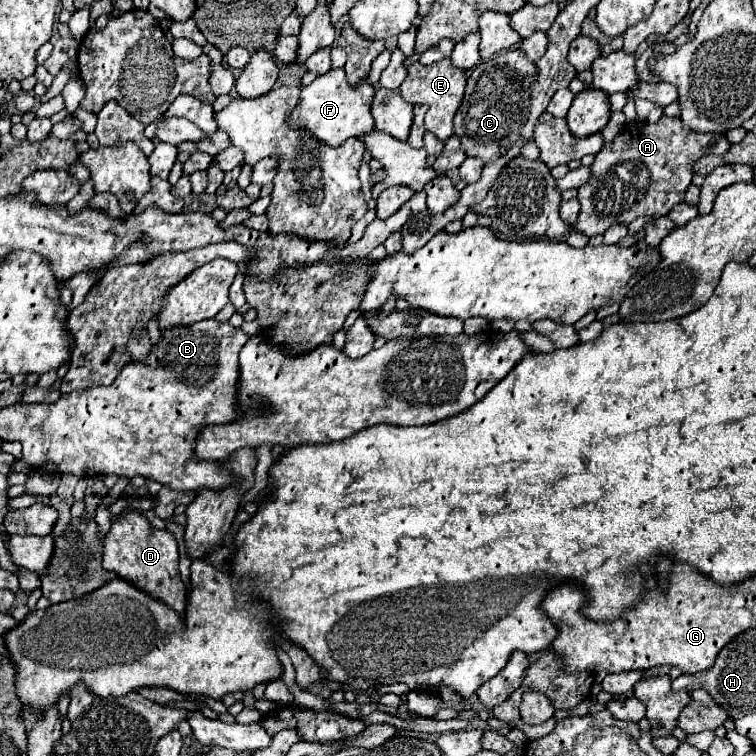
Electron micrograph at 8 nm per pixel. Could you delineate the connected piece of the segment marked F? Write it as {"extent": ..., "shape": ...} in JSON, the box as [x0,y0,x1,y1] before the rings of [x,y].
{"extent":[290,68,376,146],"shape":[[[332,68],[330,72],[318,76],[312,84],[302,88],[300,104],[294,108],[290,124],[294,124],[294,128],[300,126],[310,130],[318,140],[330,146],[340,146],[344,140],[352,136],[358,138],[374,128],[374,120],[370,114],[370,102],[374,92],[376,88],[368,78],[362,80],[362,84],[348,84],[346,72],[342,68]]]}

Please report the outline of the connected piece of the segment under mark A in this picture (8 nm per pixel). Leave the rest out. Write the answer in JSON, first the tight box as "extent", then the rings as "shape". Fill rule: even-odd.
{"extent":[574,116,731,236],"shape":[[[662,116],[656,124],[628,124],[624,126],[622,134],[614,142],[608,142],[602,146],[602,150],[596,154],[596,160],[592,164],[592,176],[590,180],[578,188],[578,200],[580,200],[580,214],[574,224],[574,230],[586,234],[586,236],[596,236],[604,234],[606,228],[612,224],[630,224],[632,220],[646,216],[646,218],[658,218],[666,216],[672,206],[684,202],[684,194],[688,186],[692,184],[692,168],[696,160],[704,154],[722,155],[731,146],[725,135],[700,134],[694,130],[688,130],[682,126],[680,118],[670,118]]]}

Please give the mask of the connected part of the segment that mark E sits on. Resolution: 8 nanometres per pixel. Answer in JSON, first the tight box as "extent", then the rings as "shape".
{"extent":[400,58,466,142],"shape":[[[450,58],[428,64],[428,66],[422,66],[420,62],[414,62],[408,68],[408,76],[404,78],[404,82],[400,86],[400,96],[410,104],[428,104],[424,126],[440,142],[446,142],[452,136],[452,118],[454,118],[454,114],[456,114],[456,110],[462,102],[464,86],[466,86],[466,72],[454,68]]]}

